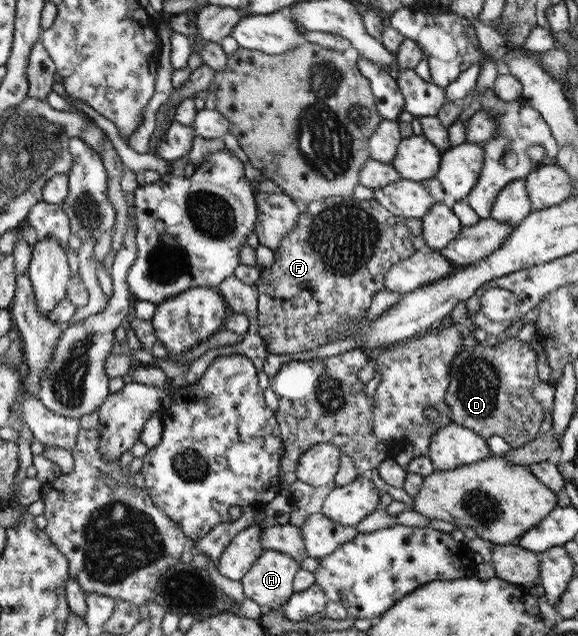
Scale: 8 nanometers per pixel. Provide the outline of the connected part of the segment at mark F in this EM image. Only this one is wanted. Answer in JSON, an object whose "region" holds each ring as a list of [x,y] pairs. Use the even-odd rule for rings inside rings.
{"region":[[[352,196],[347,197],[330,197],[322,201],[316,201],[309,205],[308,210],[301,213],[300,220],[295,228],[282,239],[280,245],[274,250],[274,263],[267,268],[261,270],[261,277],[258,283],[255,284],[259,292],[259,313],[256,317],[258,322],[258,333],[262,338],[266,338],[267,353],[284,354],[284,353],[298,353],[300,351],[307,351],[316,349],[326,344],[328,336],[332,336],[332,330],[346,324],[348,320],[354,320],[360,316],[366,315],[366,312],[372,304],[375,294],[384,290],[384,276],[386,272],[400,262],[400,260],[408,259],[414,255],[416,250],[412,244],[413,234],[405,226],[405,219],[397,217],[390,213],[388,209],[384,208],[376,199],[370,201],[359,201]]]}

